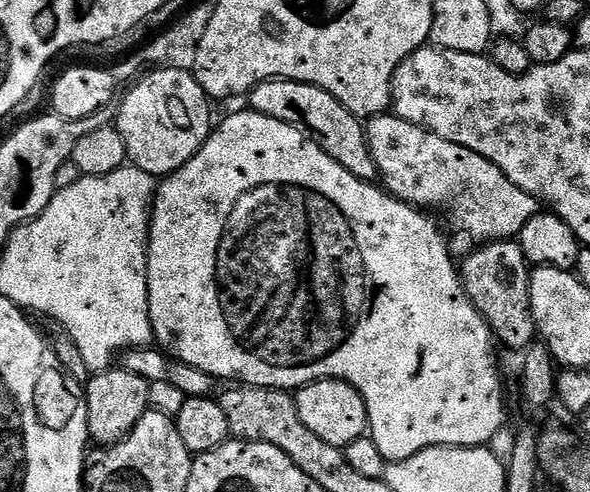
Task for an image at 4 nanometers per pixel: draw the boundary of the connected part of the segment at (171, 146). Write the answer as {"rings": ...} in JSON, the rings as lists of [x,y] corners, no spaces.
{"rings":[[[169,65],[164,69],[153,69],[148,72],[149,76],[130,93],[125,99],[125,115],[129,123],[134,127],[133,132],[125,135],[126,148],[131,152],[132,166],[143,169],[154,177],[172,175],[205,144],[211,134],[211,123],[209,127],[209,106],[211,100],[205,90],[199,85],[199,81],[193,75],[192,70],[181,71]]]}

